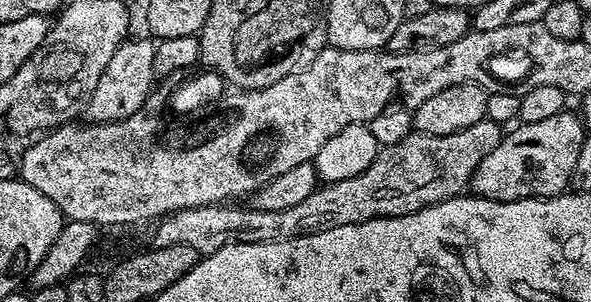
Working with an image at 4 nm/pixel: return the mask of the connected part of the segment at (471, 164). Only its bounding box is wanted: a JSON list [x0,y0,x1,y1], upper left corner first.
[153,118,503,257]

